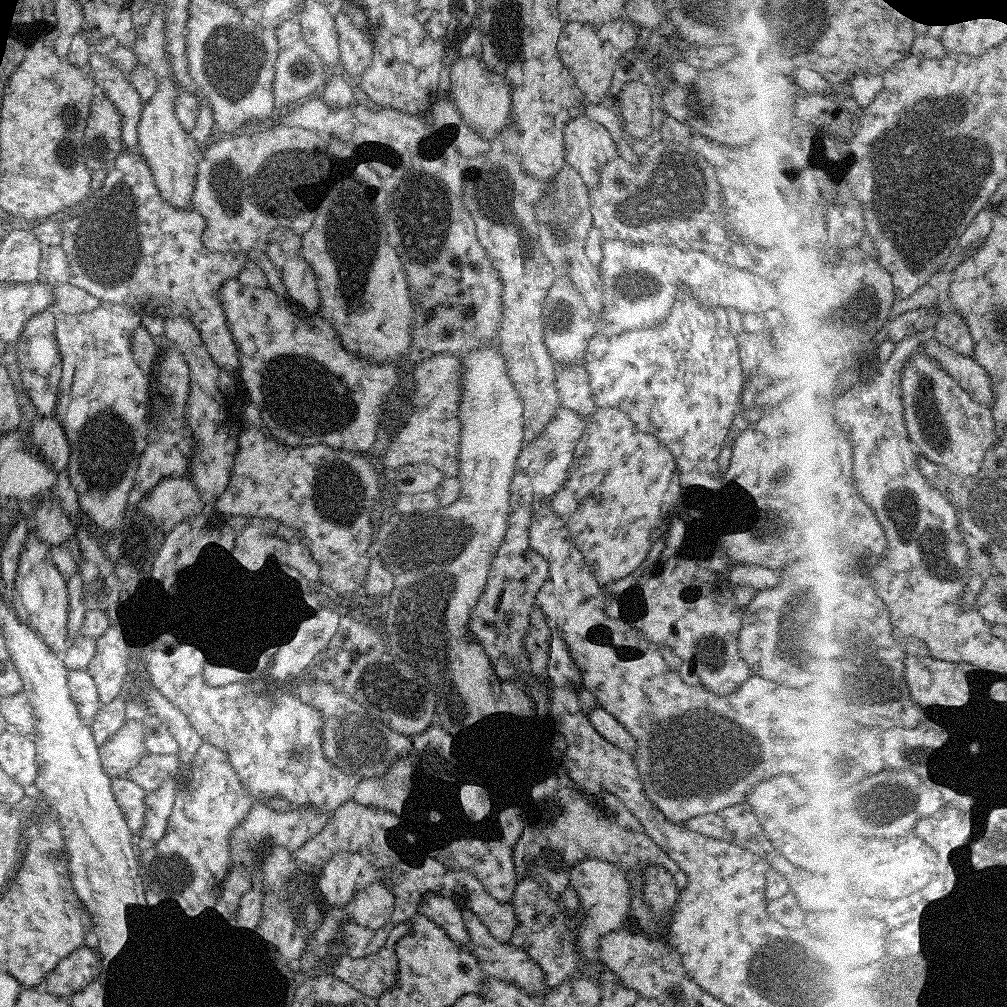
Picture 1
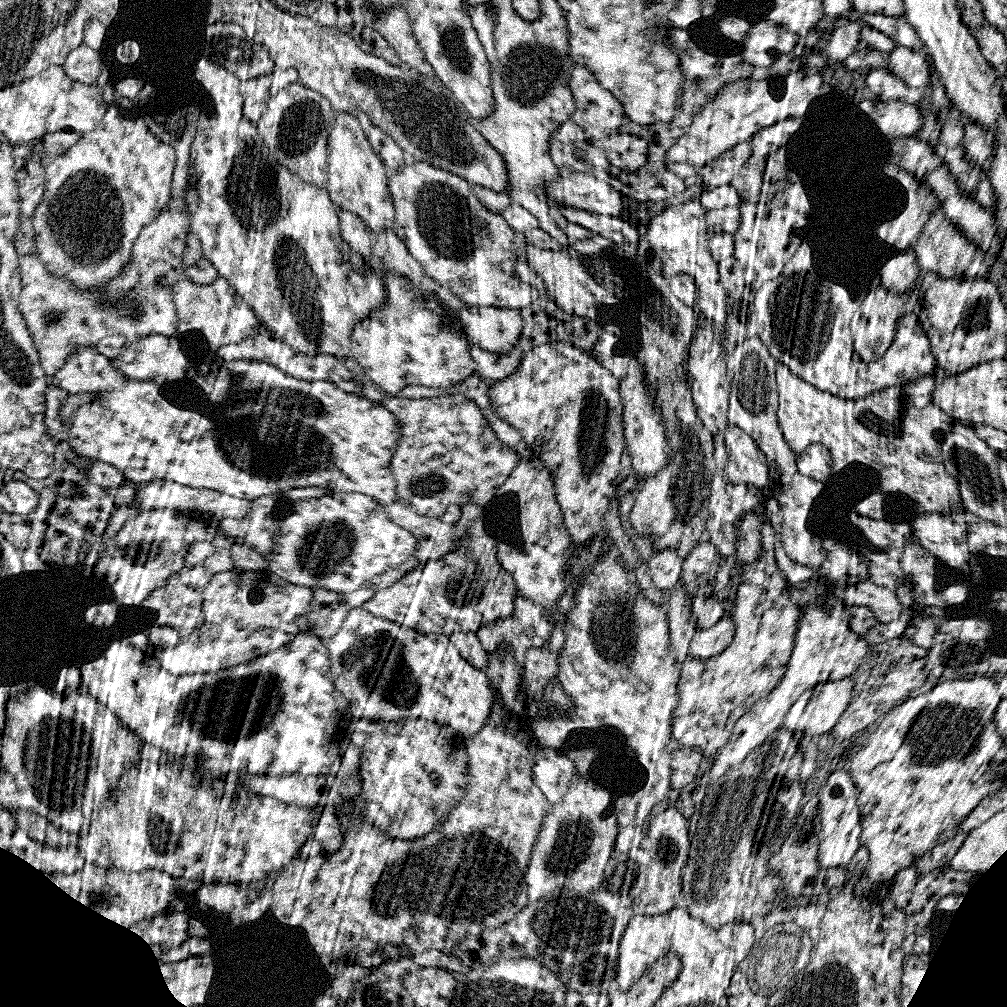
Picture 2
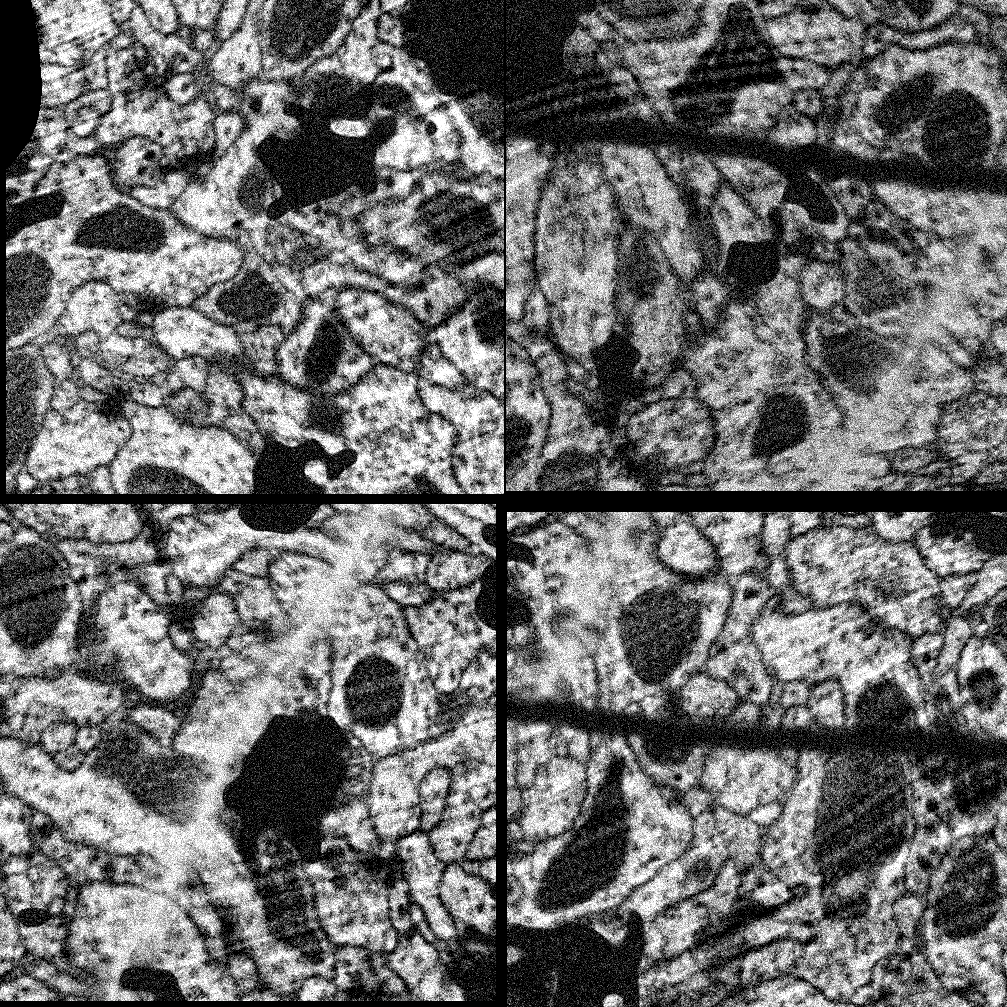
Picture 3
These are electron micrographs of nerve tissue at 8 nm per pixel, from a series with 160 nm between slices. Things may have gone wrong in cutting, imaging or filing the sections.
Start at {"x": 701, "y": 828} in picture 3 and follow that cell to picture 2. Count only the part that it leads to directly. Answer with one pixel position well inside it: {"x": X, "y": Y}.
{"x": 304, "y": 791}

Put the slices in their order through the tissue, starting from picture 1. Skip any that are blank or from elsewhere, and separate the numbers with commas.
1, 3, 2

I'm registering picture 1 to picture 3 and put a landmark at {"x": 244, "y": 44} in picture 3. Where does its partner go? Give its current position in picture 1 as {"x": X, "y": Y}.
{"x": 325, "y": 116}

